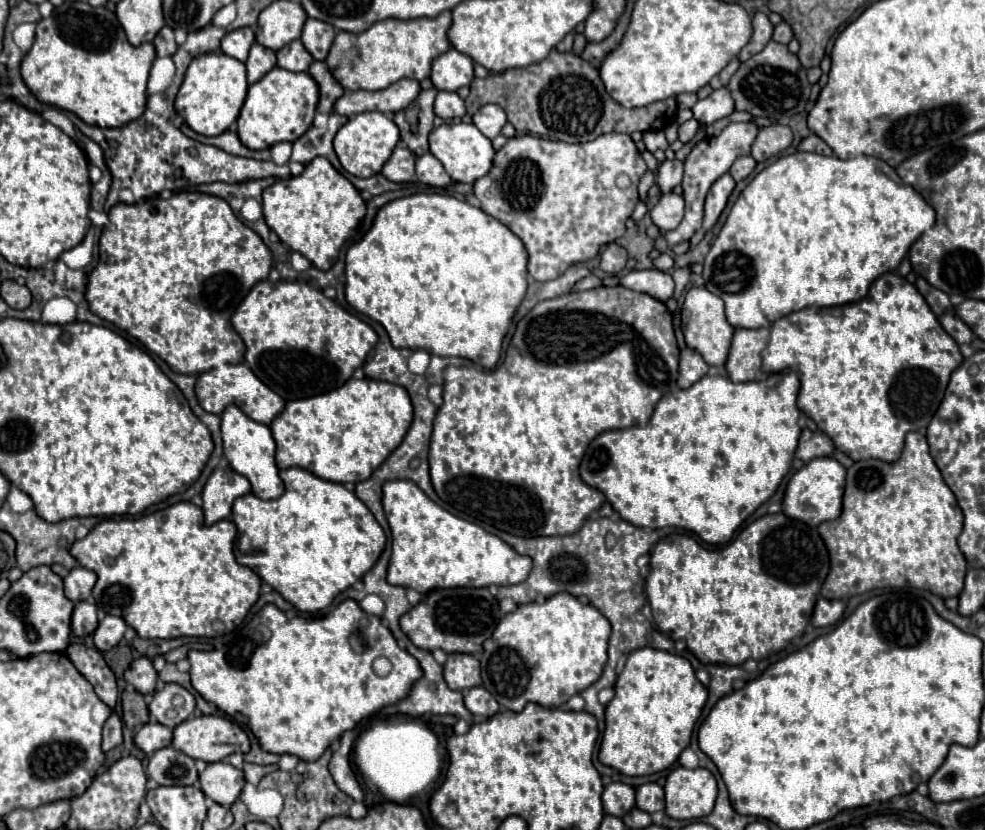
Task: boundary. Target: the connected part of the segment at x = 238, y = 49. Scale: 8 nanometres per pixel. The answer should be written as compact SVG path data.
M243 27L243 29L235 29L231 33L227 33L223 39L221 39L221 49L223 53L239 59L239 61L245 61L247 55L249 55L249 47L255 43L255 33L251 27Z

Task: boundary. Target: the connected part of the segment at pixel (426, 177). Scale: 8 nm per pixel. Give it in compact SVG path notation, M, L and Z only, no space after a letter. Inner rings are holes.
M431 153L417 157L417 179L425 185L433 187L447 187L451 185L451 177L445 173L441 161Z

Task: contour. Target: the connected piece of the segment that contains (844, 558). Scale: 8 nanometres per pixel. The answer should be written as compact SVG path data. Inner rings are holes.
M911 431L905 439L901 457L893 463L879 459L853 463L853 467L847 469L841 517L819 525L819 535L823 535L823 541L831 551L831 575L827 575L821 595L825 599L843 599L881 585L903 587L903 581L907 581L909 587L933 591L943 599L957 597L963 591L967 559L957 545L957 537L963 529L963 511L955 501L953 491L947 487L929 455L929 445L923 433Z

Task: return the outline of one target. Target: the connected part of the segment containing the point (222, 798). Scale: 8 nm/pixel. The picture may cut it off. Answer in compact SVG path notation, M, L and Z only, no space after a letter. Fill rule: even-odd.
M227 761L209 763L199 775L199 785L207 797L223 807L231 807L243 791L245 775Z

